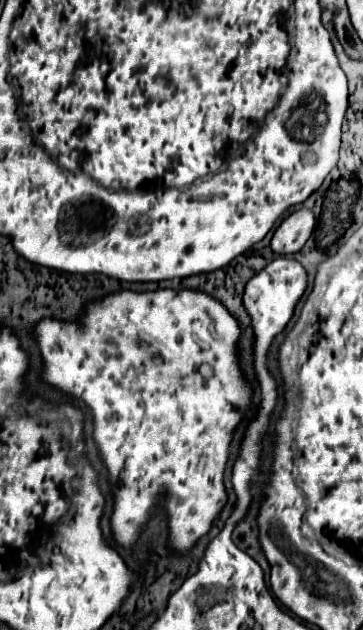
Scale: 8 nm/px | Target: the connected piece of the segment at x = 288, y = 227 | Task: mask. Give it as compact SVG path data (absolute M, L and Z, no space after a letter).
M296 210L288 218L282 220L282 224L276 228L272 236L272 250L276 254L294 254L298 252L306 240L310 238L314 230L316 218L310 210Z

